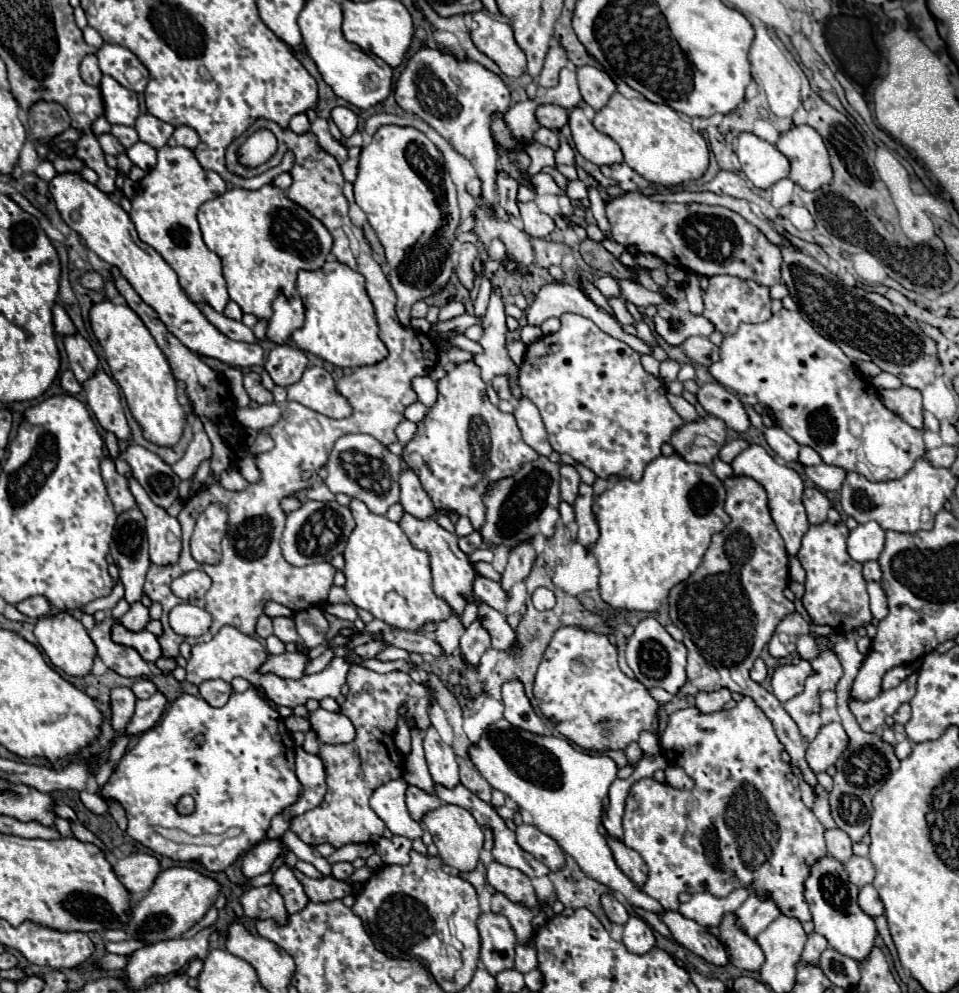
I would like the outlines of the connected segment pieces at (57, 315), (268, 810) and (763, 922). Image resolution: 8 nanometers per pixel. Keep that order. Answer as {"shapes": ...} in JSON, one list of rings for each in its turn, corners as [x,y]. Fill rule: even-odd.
{"shapes":[[[[56,303],[56,305],[52,307],[52,313],[54,313],[54,329],[56,329],[56,333],[60,333],[62,337],[64,337],[64,335],[74,335],[76,327],[74,327],[74,323],[70,321],[68,313],[64,311],[64,307]]],[[[248,687],[244,693],[232,693],[224,707],[210,707],[202,697],[182,695],[162,715],[162,719],[138,737],[138,743],[122,757],[116,771],[110,775],[102,789],[104,799],[116,799],[126,809],[128,827],[126,833],[150,847],[154,853],[166,855],[174,861],[200,861],[208,871],[224,871],[252,845],[260,843],[270,829],[274,815],[288,809],[302,795],[302,785],[294,771],[294,739],[288,733],[280,713],[270,707],[268,699],[258,693],[256,687]],[[182,795],[190,795],[196,801],[194,815],[178,815],[176,801]],[[156,827],[182,829],[188,835],[226,835],[220,845],[184,845],[164,839]],[[238,827],[238,835],[230,837],[228,831]]],[[[750,893],[750,897],[736,909],[738,925],[750,937],[758,937],[778,915],[778,905],[768,895],[762,897],[760,893]]]]}

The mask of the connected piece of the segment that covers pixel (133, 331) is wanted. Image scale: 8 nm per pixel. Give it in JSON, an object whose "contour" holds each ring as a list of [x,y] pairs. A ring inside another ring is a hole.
{"contour":[[[102,301],[90,309],[90,323],[106,353],[106,361],[112,369],[110,373],[122,389],[132,417],[142,427],[144,439],[160,447],[176,445],[184,433],[186,413],[184,407],[178,403],[176,379],[170,371],[168,359],[156,345],[142,319],[126,305]]]}

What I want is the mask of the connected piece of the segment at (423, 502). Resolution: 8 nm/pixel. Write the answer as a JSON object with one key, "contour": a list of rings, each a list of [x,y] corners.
{"contour":[[[412,469],[402,471],[400,475],[400,503],[404,511],[416,519],[434,519],[438,515],[432,499],[424,491],[420,479]]]}

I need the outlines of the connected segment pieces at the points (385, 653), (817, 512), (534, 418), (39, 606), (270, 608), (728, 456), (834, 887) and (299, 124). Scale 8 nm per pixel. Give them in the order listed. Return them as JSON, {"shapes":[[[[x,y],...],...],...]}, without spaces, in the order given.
{"shapes":[[[[386,647],[386,649],[382,649],[382,651],[376,655],[376,659],[380,659],[380,661],[398,661],[398,659],[406,659],[406,661],[408,661],[408,651],[396,649],[396,647]]],[[[806,489],[802,495],[802,505],[806,509],[806,517],[810,525],[820,525],[826,521],[830,501],[818,489]]],[[[526,397],[518,401],[514,417],[518,421],[518,427],[522,431],[522,439],[540,455],[550,455],[552,447],[548,445],[548,435],[542,423],[542,417],[536,409],[536,405],[532,405],[532,401],[528,401]]],[[[28,597],[16,603],[16,609],[26,617],[42,617],[50,611],[50,603],[44,597]]],[[[268,601],[266,605],[264,605],[264,615],[268,615],[268,617],[294,617],[294,613],[288,609],[288,607],[284,607],[284,605],[280,605],[280,603],[274,603],[274,601]]],[[[734,439],[734,441],[728,441],[722,449],[720,449],[720,459],[722,461],[726,461],[726,463],[730,463],[742,449],[746,449],[748,447],[748,443],[746,441],[742,441],[742,439]]],[[[834,857],[818,859],[816,865],[812,867],[808,881],[806,881],[804,897],[806,897],[810,911],[812,911],[814,931],[824,935],[828,945],[834,947],[838,953],[862,963],[874,947],[876,925],[874,925],[874,919],[868,917],[858,907],[858,901],[856,901],[858,887],[848,881],[848,873],[846,873],[844,865],[840,861],[836,861]]],[[[304,113],[294,115],[292,121],[290,121],[290,129],[292,129],[294,133],[306,133],[306,131],[310,129],[310,121],[308,121],[308,117],[306,117]]]]}

